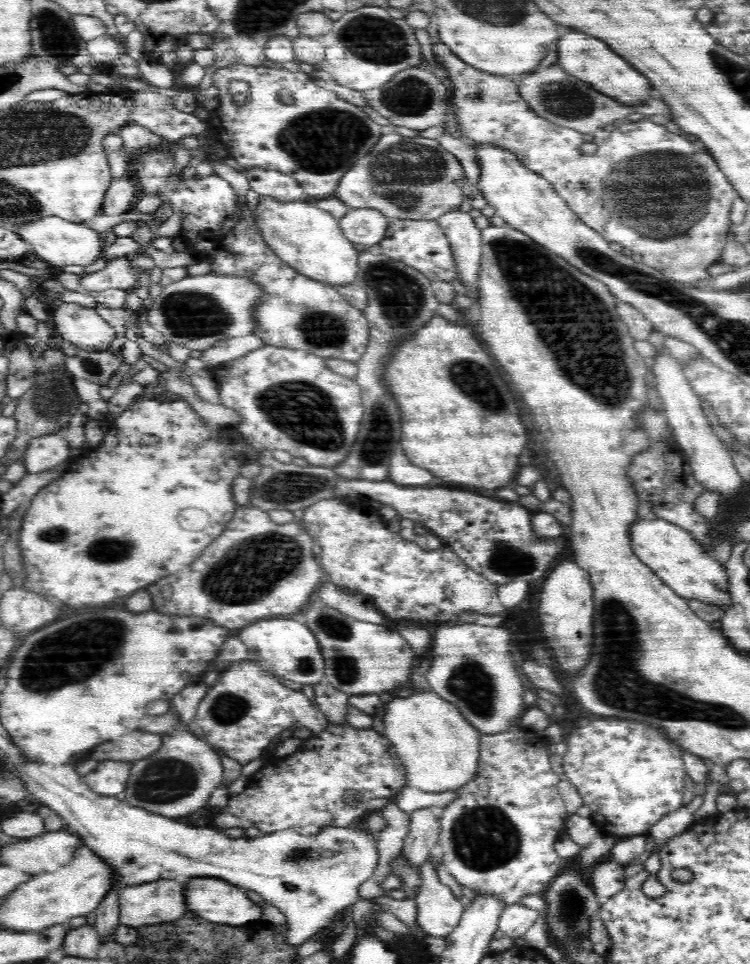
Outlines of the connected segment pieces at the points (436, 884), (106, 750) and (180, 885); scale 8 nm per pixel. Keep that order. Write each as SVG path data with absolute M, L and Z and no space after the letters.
M428 859L424 864L421 864L420 872L422 875L422 884L419 888L418 897L416 898L417 923L426 935L446 937L454 930L455 926L458 926L467 904L458 901L450 887L440 883L432 861Z
M135 729L120 740L107 741L96 746L89 757L97 761L126 760L134 764L135 761L160 750L160 746L162 746L161 735Z
M162 878L162 880L152 880L152 882L136 886L124 887L118 894L120 924L140 928L144 924L160 924L160 922L178 920L187 910L186 892L186 880L176 878Z

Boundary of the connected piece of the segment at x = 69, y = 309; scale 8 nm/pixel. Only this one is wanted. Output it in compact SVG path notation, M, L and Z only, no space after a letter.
M61 302L54 312L54 340L69 340L76 348L104 352L116 338L114 328L96 309Z

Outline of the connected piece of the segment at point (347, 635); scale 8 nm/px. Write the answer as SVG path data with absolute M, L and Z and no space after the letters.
M310 608L304 612L307 628L319 641L325 663L325 682L346 694L380 694L408 684L410 666L417 656L397 630L355 620L334 608Z

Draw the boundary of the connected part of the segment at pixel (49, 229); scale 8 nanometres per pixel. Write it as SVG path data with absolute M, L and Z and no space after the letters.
M49 216L44 220L32 221L32 224L13 226L13 229L20 238L31 244L33 253L56 270L68 265L89 266L104 248L104 235L93 230L91 225L68 222L60 217Z

